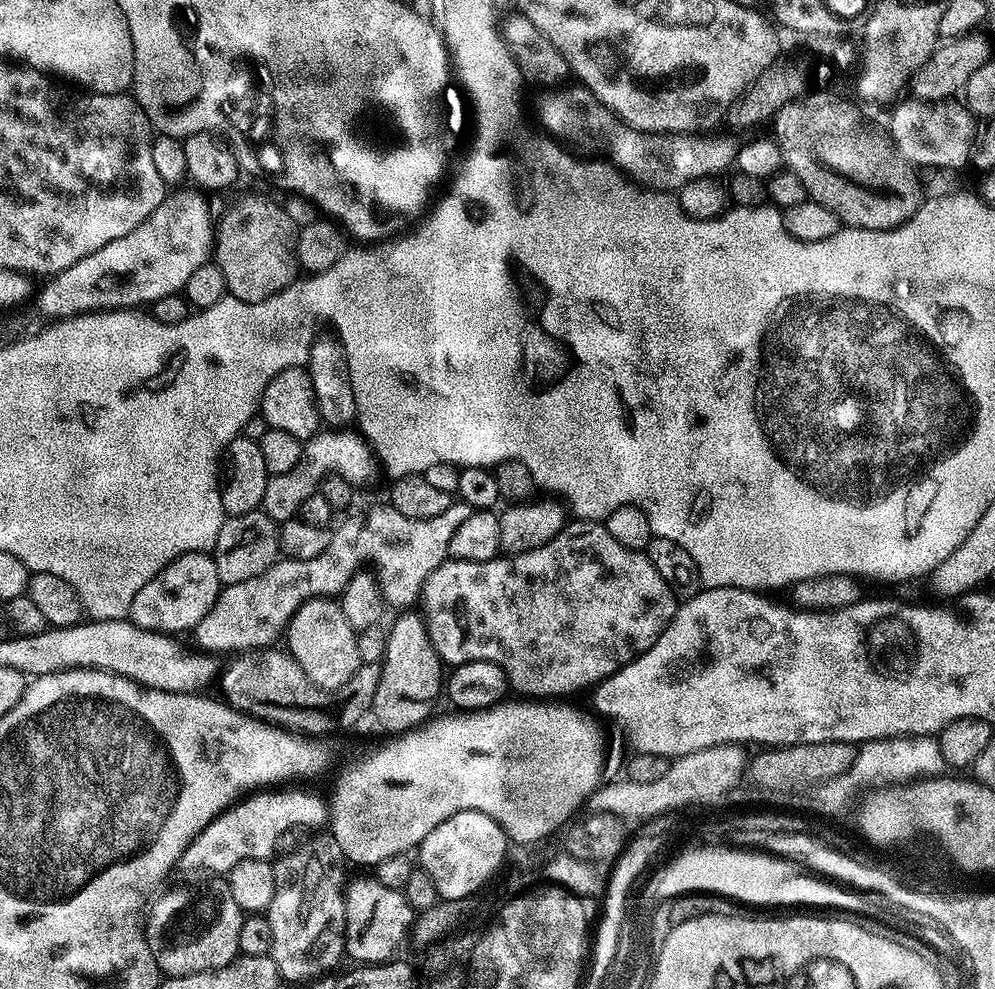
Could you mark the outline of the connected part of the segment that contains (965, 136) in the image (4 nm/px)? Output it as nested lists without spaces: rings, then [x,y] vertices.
[[[952,98],[946,100],[907,99],[901,99],[891,109],[893,112],[890,135],[900,155],[913,166],[934,167],[939,170],[958,168],[963,163],[966,164],[974,151],[974,141],[978,136],[977,117],[973,116],[963,103]]]

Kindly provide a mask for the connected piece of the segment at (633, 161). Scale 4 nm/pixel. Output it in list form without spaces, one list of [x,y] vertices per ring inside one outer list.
[[[575,87],[556,88],[541,98],[536,112],[540,115],[541,126],[545,128],[543,131],[553,141],[577,153],[588,154],[584,152],[591,148],[601,152],[607,163],[619,168],[637,185],[672,194],[692,180],[703,176],[719,177],[719,172],[727,173],[735,165],[741,146],[739,139],[690,132],[643,132],[620,119],[589,88]]]

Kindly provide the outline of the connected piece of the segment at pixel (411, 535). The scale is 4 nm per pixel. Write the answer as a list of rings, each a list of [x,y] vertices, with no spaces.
[[[454,502],[442,510],[442,514],[435,518],[423,520],[422,518],[406,518],[406,514],[398,514],[391,506],[372,508],[364,516],[347,515],[339,527],[333,529],[331,540],[321,554],[312,559],[290,559],[288,557],[277,559],[262,574],[253,578],[246,578],[243,582],[225,585],[214,602],[214,606],[207,612],[205,618],[196,624],[192,636],[195,637],[197,647],[212,654],[228,650],[237,652],[254,652],[273,647],[279,637],[287,631],[292,616],[305,602],[312,599],[329,599],[337,597],[349,584],[353,576],[363,568],[369,568],[375,577],[376,585],[380,588],[380,597],[384,599],[389,609],[408,610],[419,601],[420,591],[424,588],[426,578],[438,566],[442,566],[449,559],[448,546],[454,530],[474,511],[468,504]]]

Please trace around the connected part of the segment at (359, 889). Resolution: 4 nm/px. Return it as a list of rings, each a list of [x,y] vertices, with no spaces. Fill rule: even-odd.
[[[375,875],[356,876],[344,886],[344,905],[346,906],[346,930],[344,947],[349,957],[367,966],[382,964],[393,959],[396,947],[409,937],[414,923],[414,913],[410,902],[406,902],[401,890],[390,890],[382,886]]]

